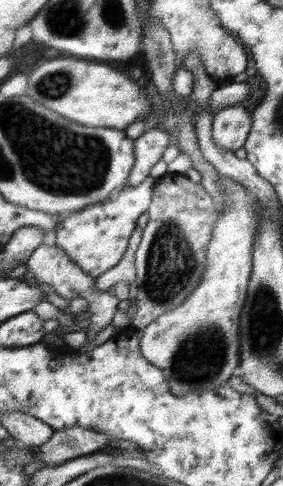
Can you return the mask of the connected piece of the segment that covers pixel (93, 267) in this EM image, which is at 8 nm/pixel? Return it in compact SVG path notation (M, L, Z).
M148 175L140 184L120 188L96 206L68 214L56 226L55 244L66 252L71 263L75 263L88 277L95 280L122 260L130 237L137 228L138 218L150 206L156 181Z

